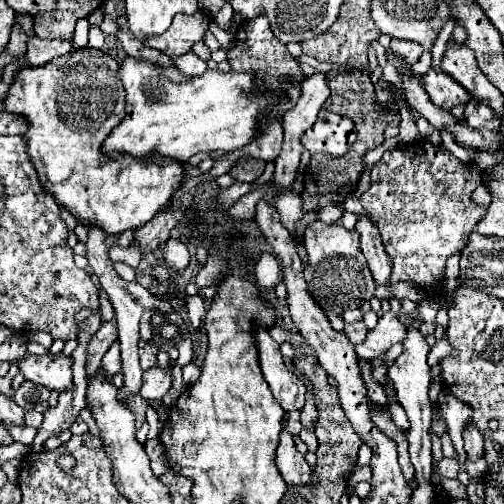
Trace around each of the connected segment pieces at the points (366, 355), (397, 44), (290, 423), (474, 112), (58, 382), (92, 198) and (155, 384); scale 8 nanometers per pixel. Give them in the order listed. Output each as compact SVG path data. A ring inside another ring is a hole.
M388 311L384 313L382 319L378 319L378 325L372 331L368 331L364 343L356 345L356 355L360 355L360 359L364 361L372 361L378 355L386 353L394 343L402 343L404 337L406 337L404 325L392 311Z
M392 39L390 49L396 55L400 55L400 59L404 59L404 63L408 63L408 65L414 65L422 57L422 53L424 53L424 49L418 43L402 41L402 39Z
M292 411L292 413L286 413L284 417L284 429L288 429L290 435L300 435L300 411Z
M470 99L470 101L466 103L464 119L466 119L466 123L468 123L470 127L476 127L476 129L488 127L488 129L492 129L492 131L498 131L500 125L502 125L502 121L494 117L494 113L492 113L490 107L488 107L486 103L476 101L476 99Z
M64 353L44 355L44 357L26 355L24 359L18 361L18 367L28 381L42 385L50 391L64 393L74 387L72 357L70 355L64 355Z
M90 47L72 49L70 53L56 57L42 67L24 67L16 71L16 79L12 81L12 87L4 99L4 109L8 113L24 115L30 125L24 137L28 139L28 155L38 171L38 179L44 191L48 191L54 201L68 209L80 223L86 227L100 227L108 235L120 235L126 229L138 229L148 223L170 203L172 193L180 187L184 177L182 163L172 159L122 159L118 165L118 161L106 159L102 155L102 141L124 117L126 93L118 73L120 65L108 53Z
M148 369L144 371L144 385L140 389L142 399L162 399L170 389L170 369Z

